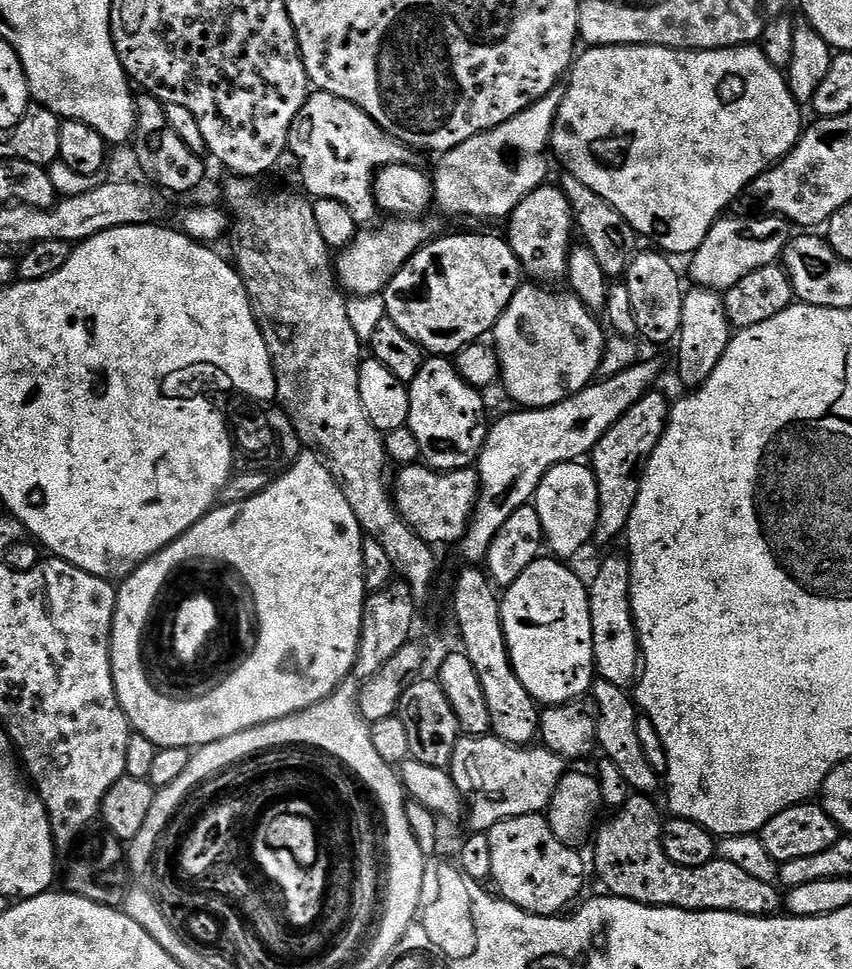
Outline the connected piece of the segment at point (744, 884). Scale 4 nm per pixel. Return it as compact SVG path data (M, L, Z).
M644 794L629 795L596 832L592 860L605 893L651 904L654 908L681 908L691 912L737 912L767 918L781 911L781 889L775 883L767 884L746 874L746 870L734 866L734 862L717 858L697 868L670 862L660 845L662 816L648 800L651 799Z

